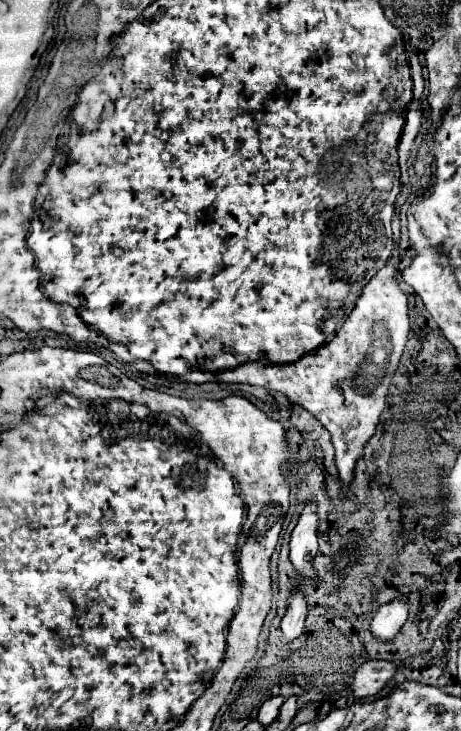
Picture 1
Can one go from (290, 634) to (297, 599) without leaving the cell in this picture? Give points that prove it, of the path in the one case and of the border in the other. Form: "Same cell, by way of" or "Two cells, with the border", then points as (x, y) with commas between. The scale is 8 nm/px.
Same cell, by way of (295, 617)

